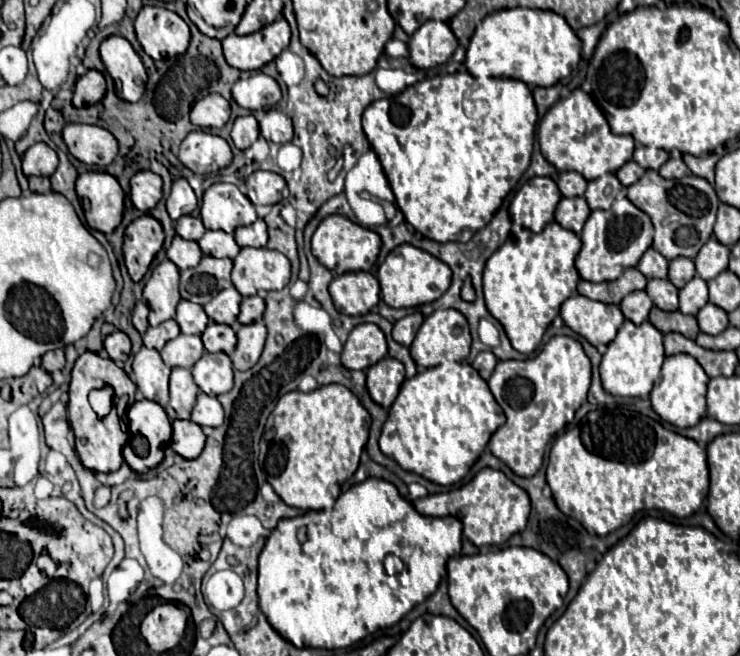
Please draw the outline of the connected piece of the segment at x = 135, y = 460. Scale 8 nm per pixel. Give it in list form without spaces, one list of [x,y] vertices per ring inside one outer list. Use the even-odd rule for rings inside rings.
[[[152,400],[134,402],[132,408],[128,408],[128,430],[130,430],[130,438],[122,450],[124,458],[136,474],[146,474],[148,470],[156,468],[164,460],[164,450],[170,444],[172,424],[168,420],[168,414],[160,404],[156,404]]]

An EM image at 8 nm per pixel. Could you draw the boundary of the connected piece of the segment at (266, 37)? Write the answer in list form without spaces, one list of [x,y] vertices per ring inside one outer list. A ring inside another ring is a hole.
[[[278,18],[254,34],[230,34],[222,40],[226,62],[238,70],[260,70],[272,62],[288,44],[290,26],[284,18]]]

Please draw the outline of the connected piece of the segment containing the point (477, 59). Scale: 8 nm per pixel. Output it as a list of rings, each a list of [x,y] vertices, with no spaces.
[[[504,8],[490,12],[474,30],[470,44],[466,49],[466,56],[463,62],[456,64],[455,72],[462,72],[465,68],[472,76],[502,76],[502,78],[516,78],[526,84],[534,86],[552,86],[560,78],[566,78],[572,68],[580,60],[582,40],[576,36],[576,32],[570,28],[570,24],[552,10],[538,10],[538,8]]]

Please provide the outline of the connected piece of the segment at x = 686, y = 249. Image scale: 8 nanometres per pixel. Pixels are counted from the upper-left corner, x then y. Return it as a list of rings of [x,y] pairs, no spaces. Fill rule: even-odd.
[[[646,170],[636,184],[628,186],[628,200],[650,216],[656,230],[652,246],[666,260],[672,260],[676,256],[694,258],[698,254],[700,246],[712,236],[716,210],[720,204],[712,184],[706,178],[692,174],[680,180],[664,180],[656,170]],[[670,214],[676,214],[676,220],[664,222],[664,218],[668,218]]]

